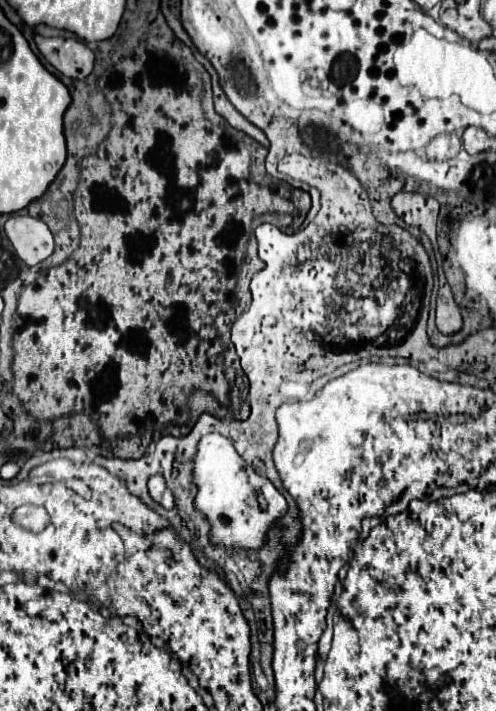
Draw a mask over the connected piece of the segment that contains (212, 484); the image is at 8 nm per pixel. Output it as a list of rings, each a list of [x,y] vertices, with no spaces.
[[[207,434],[201,438],[193,478],[199,486],[195,508],[207,514],[213,526],[211,540],[215,544],[223,544],[227,548],[261,548],[267,526],[275,524],[287,510],[287,502],[279,490],[267,478],[259,476],[255,468],[237,454],[233,442],[221,434]]]

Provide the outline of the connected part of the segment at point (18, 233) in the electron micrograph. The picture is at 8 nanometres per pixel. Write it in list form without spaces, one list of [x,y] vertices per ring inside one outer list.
[[[15,214],[5,222],[5,234],[27,266],[37,266],[55,252],[53,234],[41,218]]]

